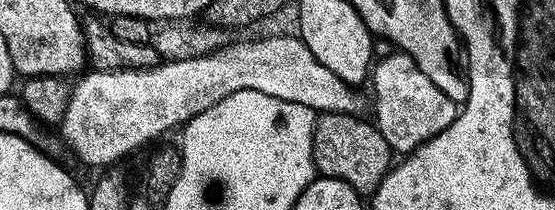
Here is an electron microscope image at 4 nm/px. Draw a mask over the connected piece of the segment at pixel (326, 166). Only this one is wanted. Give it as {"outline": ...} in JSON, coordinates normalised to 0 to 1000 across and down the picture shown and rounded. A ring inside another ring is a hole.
{"outline":[[[586,533],[571,567],[569,614],[562,643],[562,767],[569,776],[569,814],[575,833],[620,857],[640,914],[668,924],[677,910],[677,890],[685,881],[701,800],[708,795],[710,729],[676,586],[663,576],[661,590],[649,552]]]}

